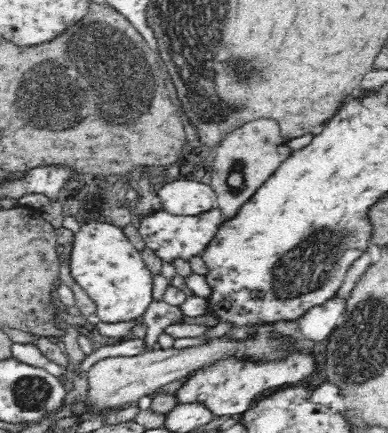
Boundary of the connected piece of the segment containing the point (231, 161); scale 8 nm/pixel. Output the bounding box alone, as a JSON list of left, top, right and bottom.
[211,120,290,224]

